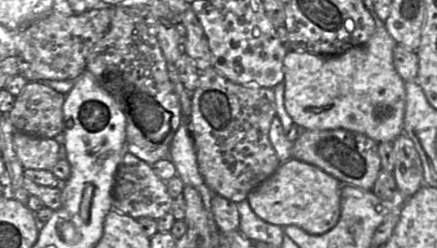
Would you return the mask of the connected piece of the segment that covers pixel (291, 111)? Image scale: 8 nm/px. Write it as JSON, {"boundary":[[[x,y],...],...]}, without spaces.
{"boundary":[[[375,19],[376,31],[364,44],[336,55],[319,55],[288,50],[283,60],[284,106],[293,123],[306,130],[345,129],[373,139],[377,143],[393,142],[403,133],[406,107],[405,82],[395,70],[393,50],[396,42],[384,23]]]}

